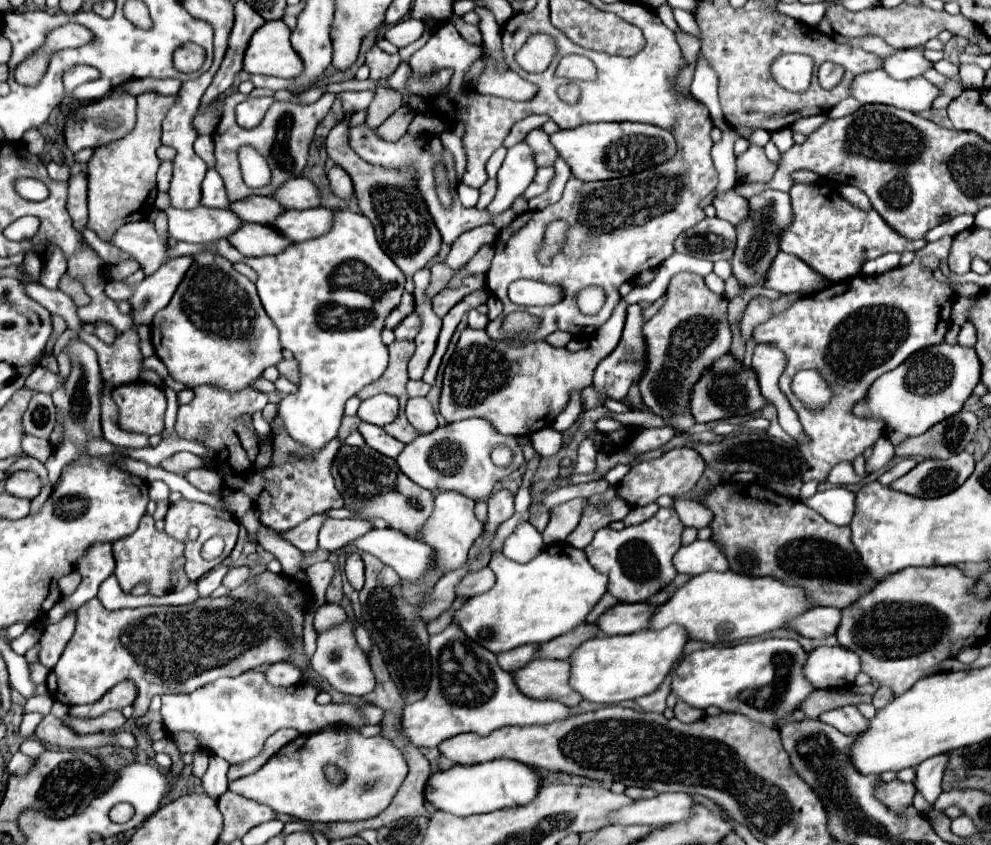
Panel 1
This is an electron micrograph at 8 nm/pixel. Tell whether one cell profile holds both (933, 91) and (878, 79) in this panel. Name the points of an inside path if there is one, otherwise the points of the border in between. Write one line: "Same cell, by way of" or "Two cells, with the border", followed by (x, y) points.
Same cell, by way of (921, 93)

